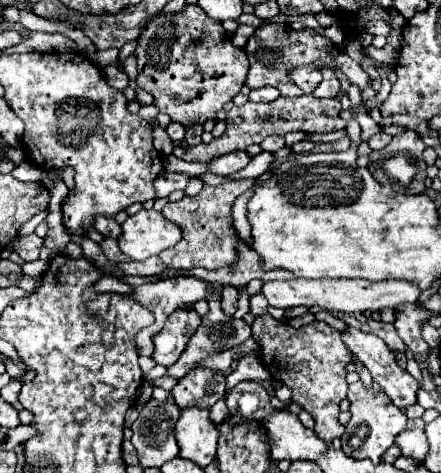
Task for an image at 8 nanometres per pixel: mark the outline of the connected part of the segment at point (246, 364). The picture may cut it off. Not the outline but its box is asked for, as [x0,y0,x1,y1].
[227,354,271,388]

